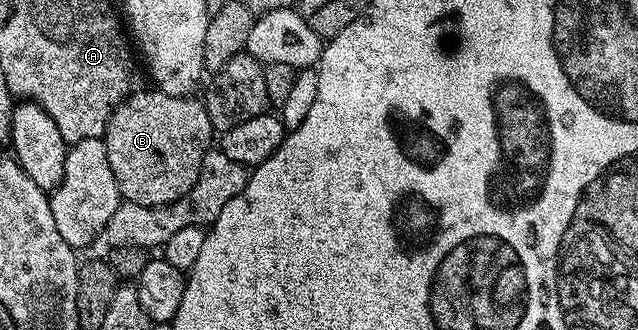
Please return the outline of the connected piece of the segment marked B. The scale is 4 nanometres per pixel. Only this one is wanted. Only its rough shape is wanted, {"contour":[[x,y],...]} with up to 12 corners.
{"contour":[[131,91],[105,142],[123,201],[196,186],[216,136],[193,95]]}

